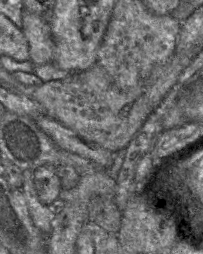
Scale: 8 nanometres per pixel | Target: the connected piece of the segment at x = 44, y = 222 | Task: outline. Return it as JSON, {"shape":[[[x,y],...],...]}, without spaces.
{"shape":[[[24,170],[22,172],[23,182],[20,190],[25,197],[31,220],[34,226],[47,236],[52,230],[56,208],[53,205],[44,205],[39,201],[31,171]]]}

